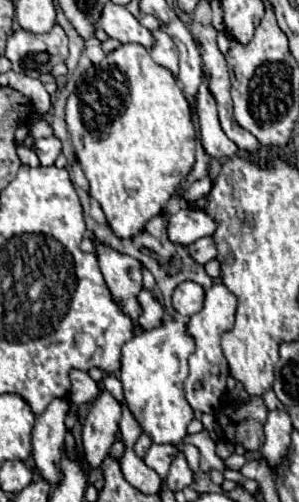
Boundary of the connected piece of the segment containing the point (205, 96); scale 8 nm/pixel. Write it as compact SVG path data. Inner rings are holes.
M203 73L203 81L197 91L197 115L199 115L199 125L201 125L201 141L205 147L205 153L209 157L221 159L221 157L233 157L237 153L237 145L227 139L219 125L217 117L217 103L215 97L209 91L209 75Z

